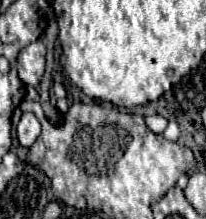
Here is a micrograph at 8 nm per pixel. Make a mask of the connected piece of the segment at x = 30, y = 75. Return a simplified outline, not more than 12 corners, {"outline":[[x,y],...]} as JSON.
{"outline":[[45,44],[19,54],[19,78],[37,86],[45,72]]}

